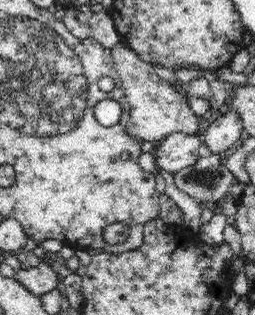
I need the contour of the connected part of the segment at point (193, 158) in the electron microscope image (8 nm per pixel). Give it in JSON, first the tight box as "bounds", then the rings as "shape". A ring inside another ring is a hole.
{"bounds":[153,133,199,175],"shape":[[[173,133],[156,144],[153,154],[158,168],[175,175],[183,168],[197,164],[199,148],[198,134]]]}

